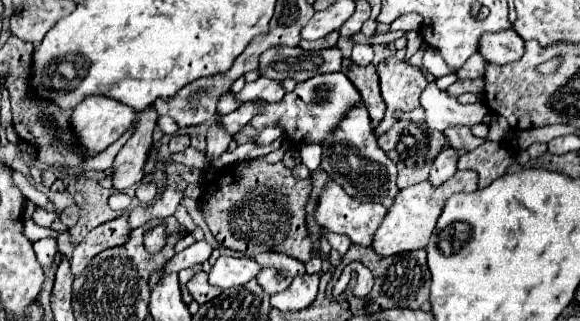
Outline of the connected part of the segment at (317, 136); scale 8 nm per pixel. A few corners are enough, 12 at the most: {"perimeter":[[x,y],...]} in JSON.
{"perimeter":[[314,76],[277,103],[260,102],[258,132],[278,120],[294,142],[332,136],[360,92]]}

